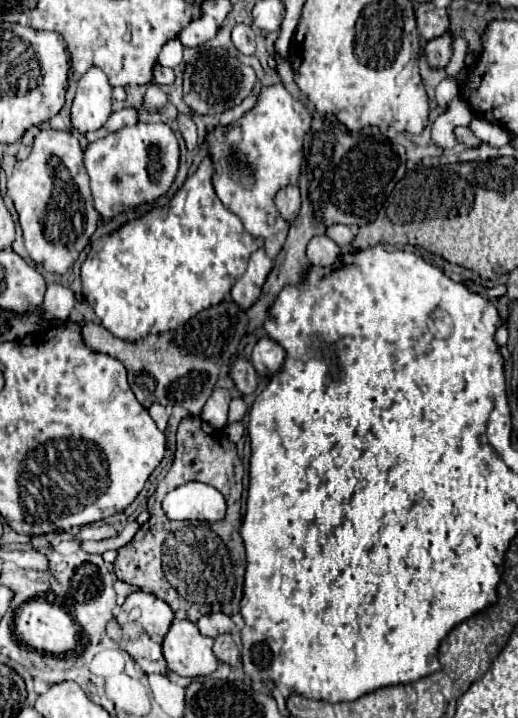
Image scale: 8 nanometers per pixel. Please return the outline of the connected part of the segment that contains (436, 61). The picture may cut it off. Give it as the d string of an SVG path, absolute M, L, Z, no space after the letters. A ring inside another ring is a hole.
M447 31L445 35L439 35L431 41L427 41L425 55L427 55L431 67L435 67L435 69L445 67L453 55L453 33Z

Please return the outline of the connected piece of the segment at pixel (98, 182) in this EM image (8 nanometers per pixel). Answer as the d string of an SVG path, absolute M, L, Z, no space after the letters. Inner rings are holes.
M141 122L131 127L123 127L115 133L109 133L103 139L97 139L85 149L85 167L91 177L93 207L101 217L101 223L113 221L119 213L131 211L143 203L153 203L163 197L177 177L179 167L179 144L172 129L165 123Z

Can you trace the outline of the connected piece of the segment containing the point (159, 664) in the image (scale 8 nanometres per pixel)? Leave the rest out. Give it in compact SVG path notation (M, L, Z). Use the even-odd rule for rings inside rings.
M135 591L127 597L119 615L111 619L109 635L141 665L141 669L145 673L165 673L167 663L165 663L163 653L161 653L161 643L163 643L165 633L171 627L171 621L173 621L173 611L165 601L157 599L151 593Z

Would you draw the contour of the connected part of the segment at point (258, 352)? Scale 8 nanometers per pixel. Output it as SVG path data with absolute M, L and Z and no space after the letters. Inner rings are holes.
M265 337L265 339L257 341L251 361L253 361L259 375L273 375L281 369L283 357L285 357L285 351L275 341Z

